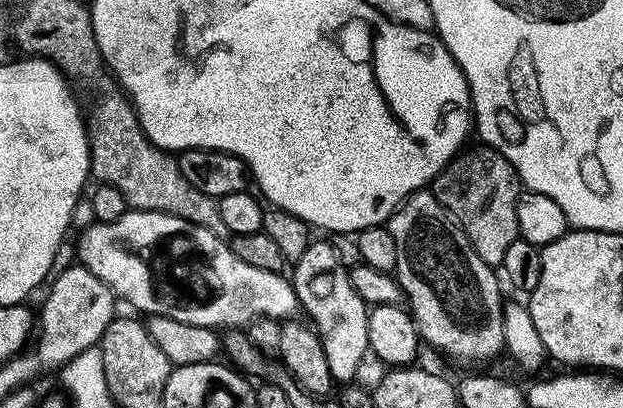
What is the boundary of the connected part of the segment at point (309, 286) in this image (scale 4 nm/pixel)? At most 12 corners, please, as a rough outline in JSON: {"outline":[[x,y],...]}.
{"outline":[[328,240],[292,269],[334,382],[365,357],[370,306]]}

